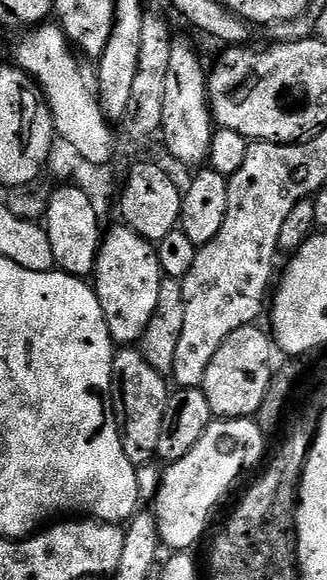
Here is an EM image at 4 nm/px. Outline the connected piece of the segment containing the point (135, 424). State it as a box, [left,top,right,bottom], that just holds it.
[114,345,173,466]

